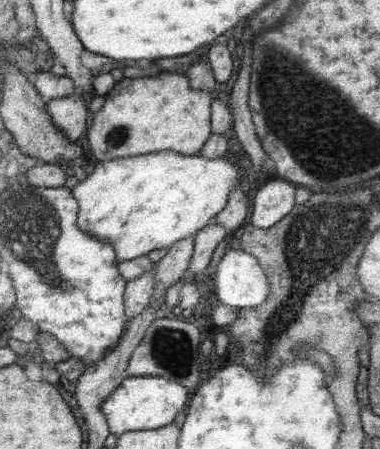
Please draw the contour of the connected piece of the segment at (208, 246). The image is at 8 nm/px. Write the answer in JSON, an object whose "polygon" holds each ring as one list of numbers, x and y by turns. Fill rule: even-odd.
{"polygon":[[216,223,202,228,194,235,194,253,188,271,196,277,196,280,199,280,204,275,203,271,208,269,214,249,224,240,226,234,226,229,220,223]]}

